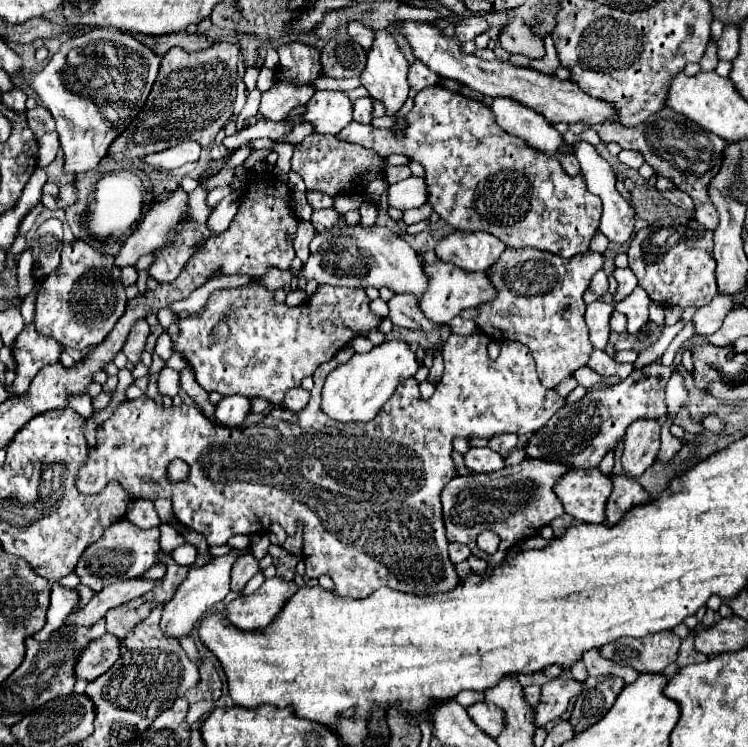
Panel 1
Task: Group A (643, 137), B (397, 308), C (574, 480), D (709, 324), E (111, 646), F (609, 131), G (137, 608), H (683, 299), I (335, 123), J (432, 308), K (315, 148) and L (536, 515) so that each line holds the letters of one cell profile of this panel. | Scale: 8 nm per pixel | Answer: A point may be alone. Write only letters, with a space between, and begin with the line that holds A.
A F
B
C
D
E
G
H
I
J
K
L

